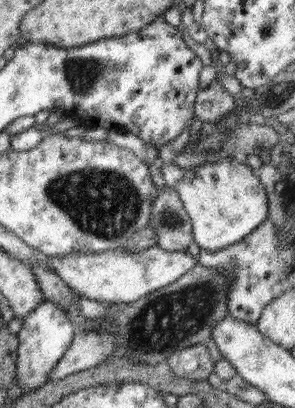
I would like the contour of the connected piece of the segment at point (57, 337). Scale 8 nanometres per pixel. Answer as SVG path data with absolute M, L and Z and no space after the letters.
M44 299L30 315L23 318L22 328L17 334L18 361L16 361L16 378L20 386L42 388L48 382L48 376L56 368L64 353L73 342L78 325L72 325L68 312L51 301Z

